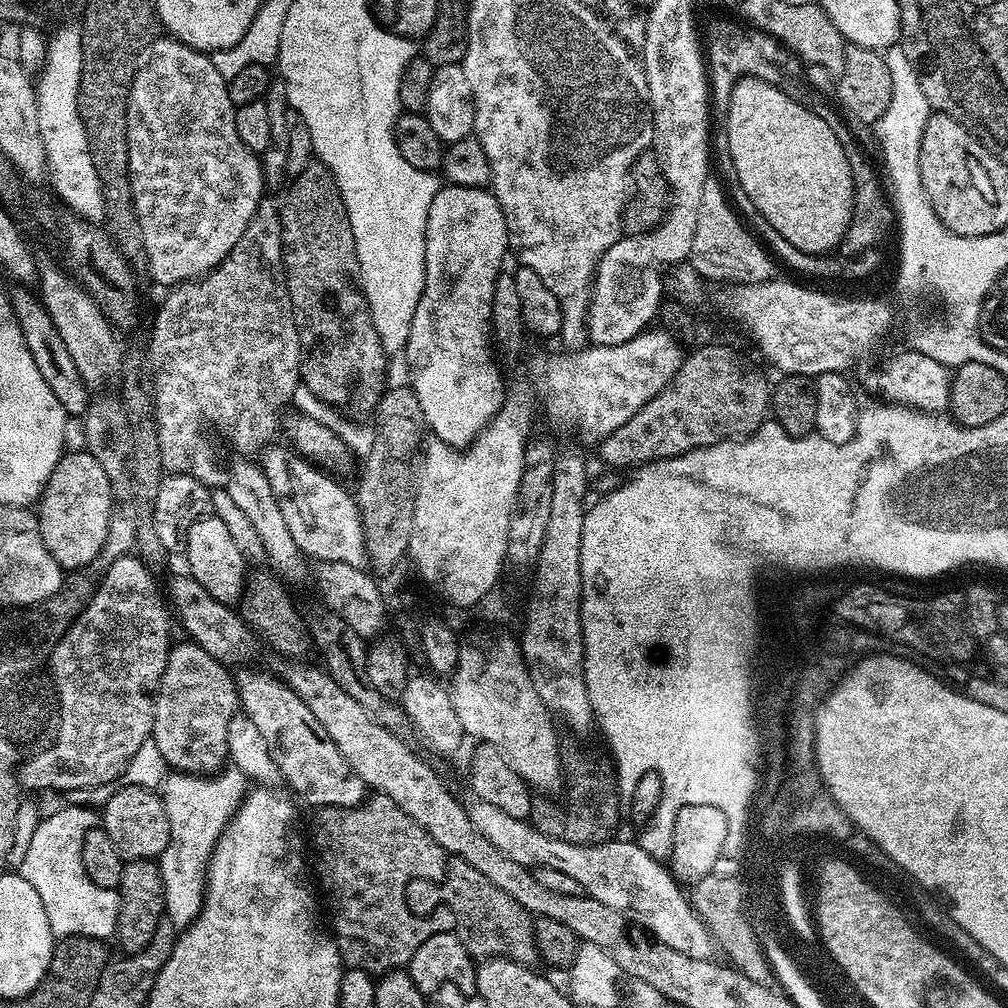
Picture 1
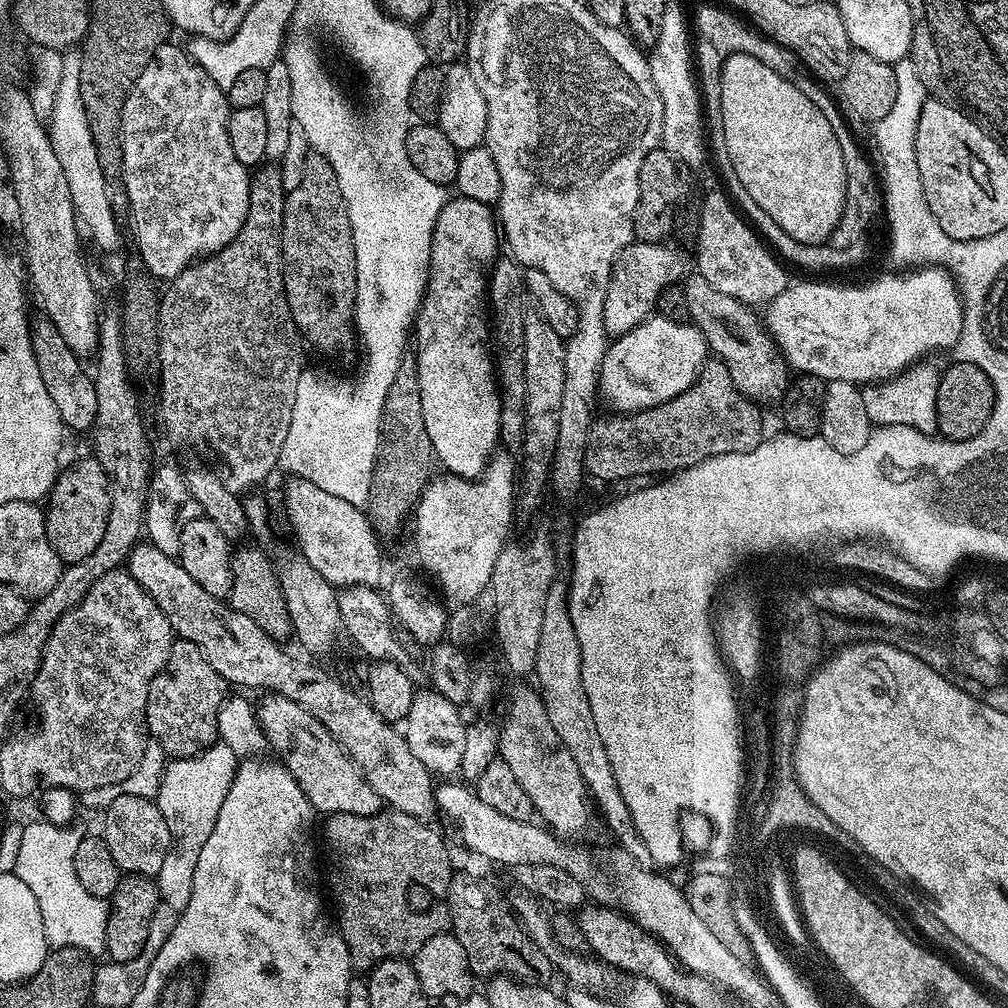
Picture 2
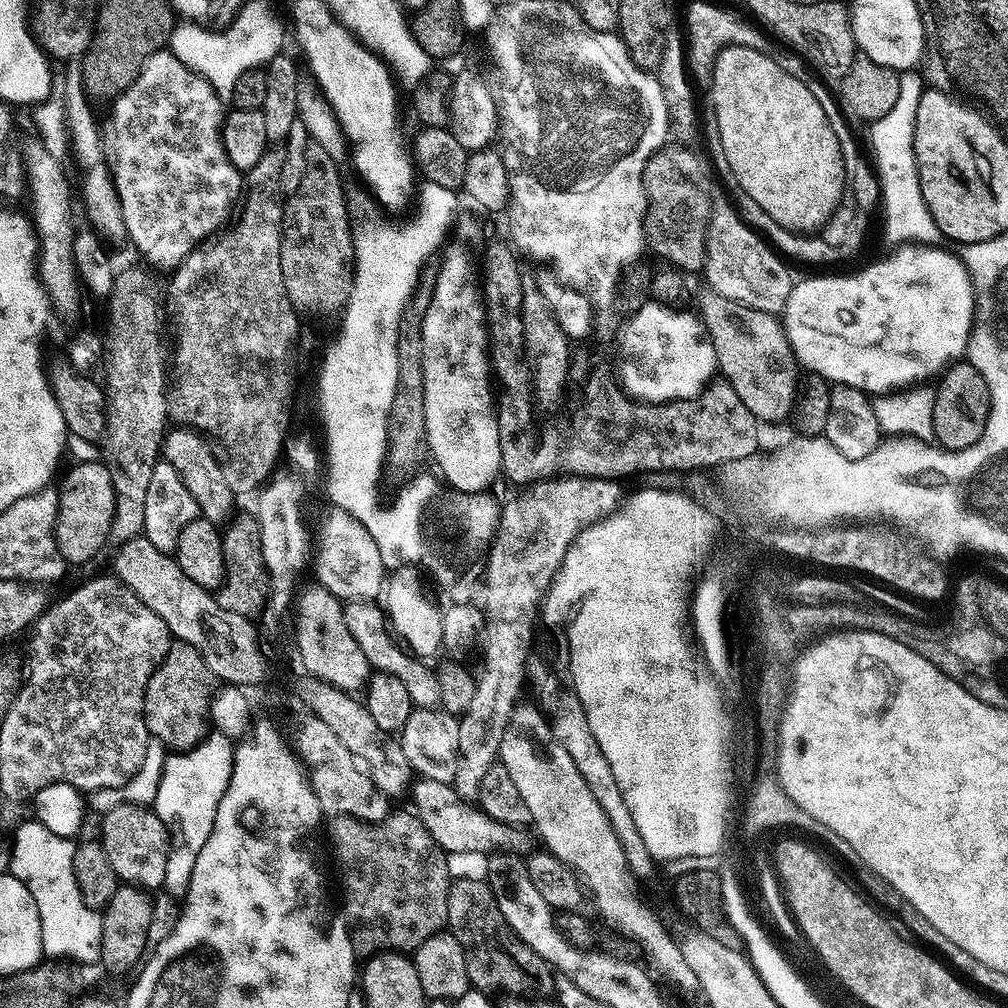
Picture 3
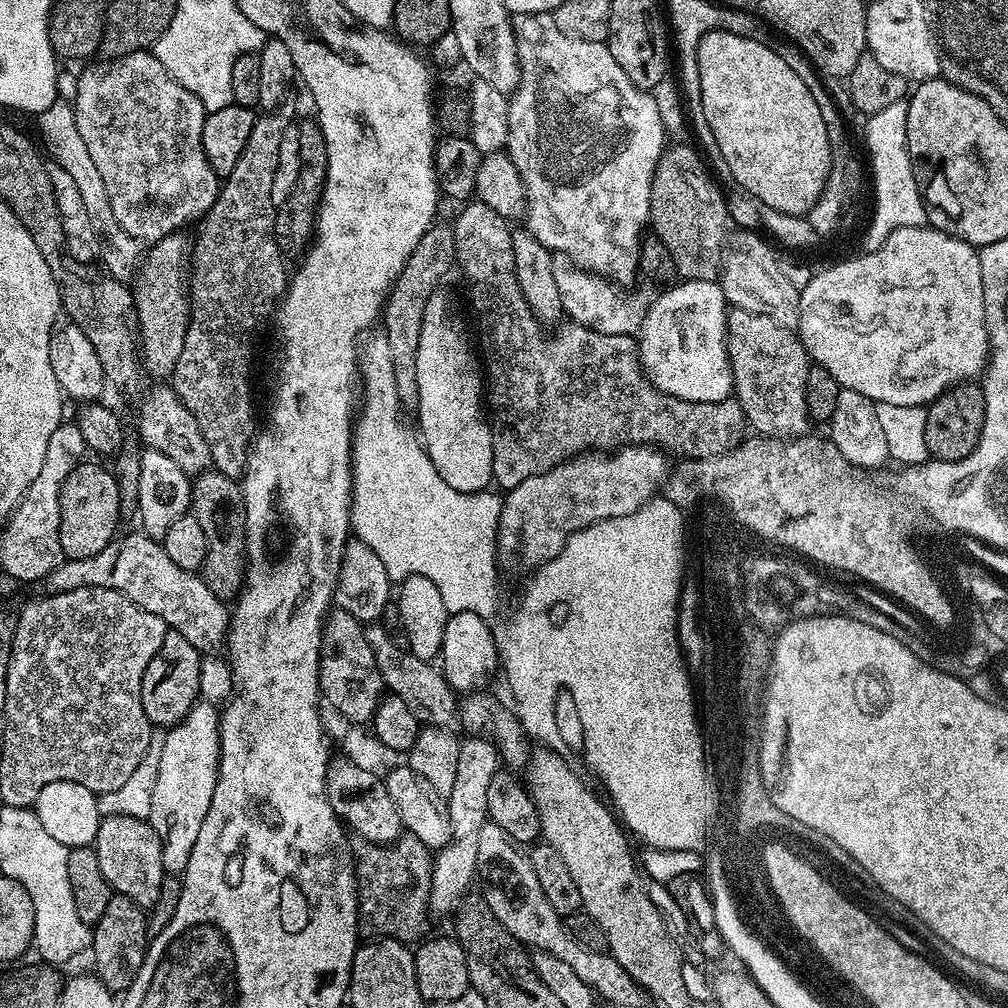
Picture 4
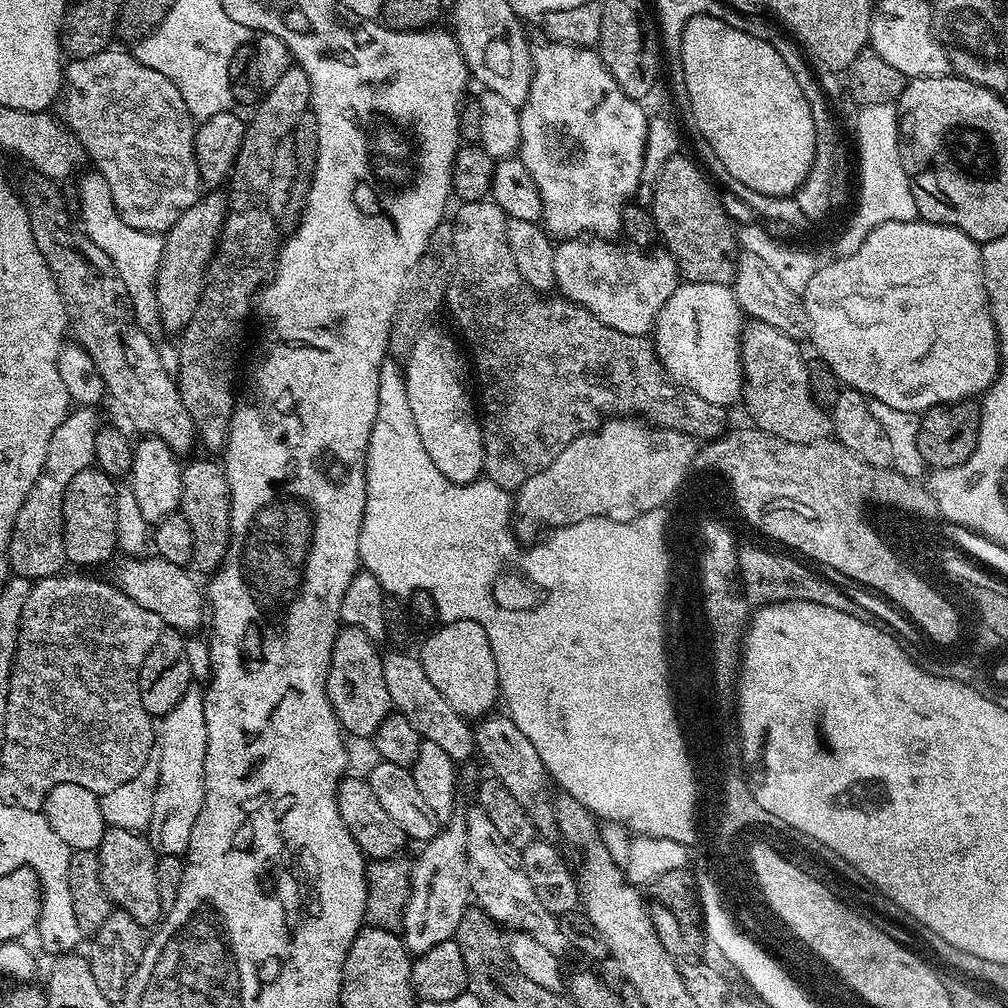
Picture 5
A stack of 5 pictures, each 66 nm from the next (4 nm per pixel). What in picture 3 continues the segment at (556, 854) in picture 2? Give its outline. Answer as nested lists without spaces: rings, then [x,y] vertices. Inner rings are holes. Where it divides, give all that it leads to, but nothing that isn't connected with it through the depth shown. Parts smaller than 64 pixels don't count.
[[[420,778],[411,785],[411,792],[413,804],[411,807],[414,809],[414,814],[432,835],[436,845],[444,849],[445,853],[484,852],[483,854],[486,854],[491,850],[519,849],[521,829],[506,826],[490,818],[485,812],[461,802],[449,785]]]

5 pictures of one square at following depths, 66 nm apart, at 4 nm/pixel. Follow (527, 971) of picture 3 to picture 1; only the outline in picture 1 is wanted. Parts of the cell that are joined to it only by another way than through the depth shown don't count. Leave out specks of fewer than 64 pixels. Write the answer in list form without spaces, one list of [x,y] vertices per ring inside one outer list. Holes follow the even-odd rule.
[[[449,859],[444,865],[444,902],[454,914],[456,937],[466,946],[469,956],[487,958],[505,956],[519,964],[536,966],[541,963],[536,949],[536,939],[532,929],[534,917],[527,912],[506,890],[498,890],[486,874],[474,870],[470,862]]]

